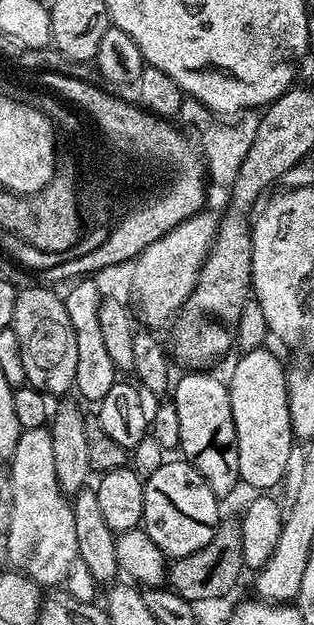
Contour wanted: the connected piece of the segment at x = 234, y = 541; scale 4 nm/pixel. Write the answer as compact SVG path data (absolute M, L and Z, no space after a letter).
M225 520L218 525L215 536L211 536L211 544L207 544L199 552L191 552L168 563L167 586L188 602L194 604L213 602L216 598L232 592L233 585L241 578L241 570L245 569L241 523L237 520L233 522Z

